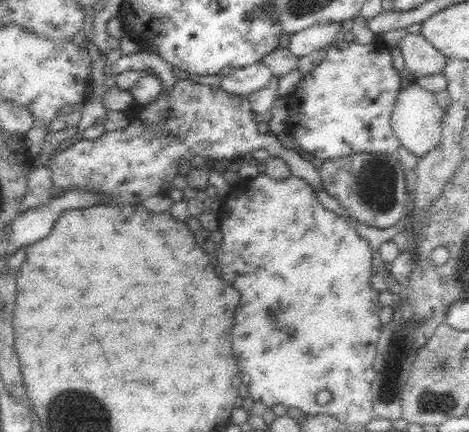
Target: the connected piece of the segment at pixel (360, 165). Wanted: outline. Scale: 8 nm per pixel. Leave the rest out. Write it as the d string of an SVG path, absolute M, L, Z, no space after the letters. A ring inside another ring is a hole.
M353 153L333 161L325 161L318 174L322 189L343 206L343 209L357 221L371 227L395 226L403 219L409 197L405 183L404 165L394 155L375 155L373 153Z

